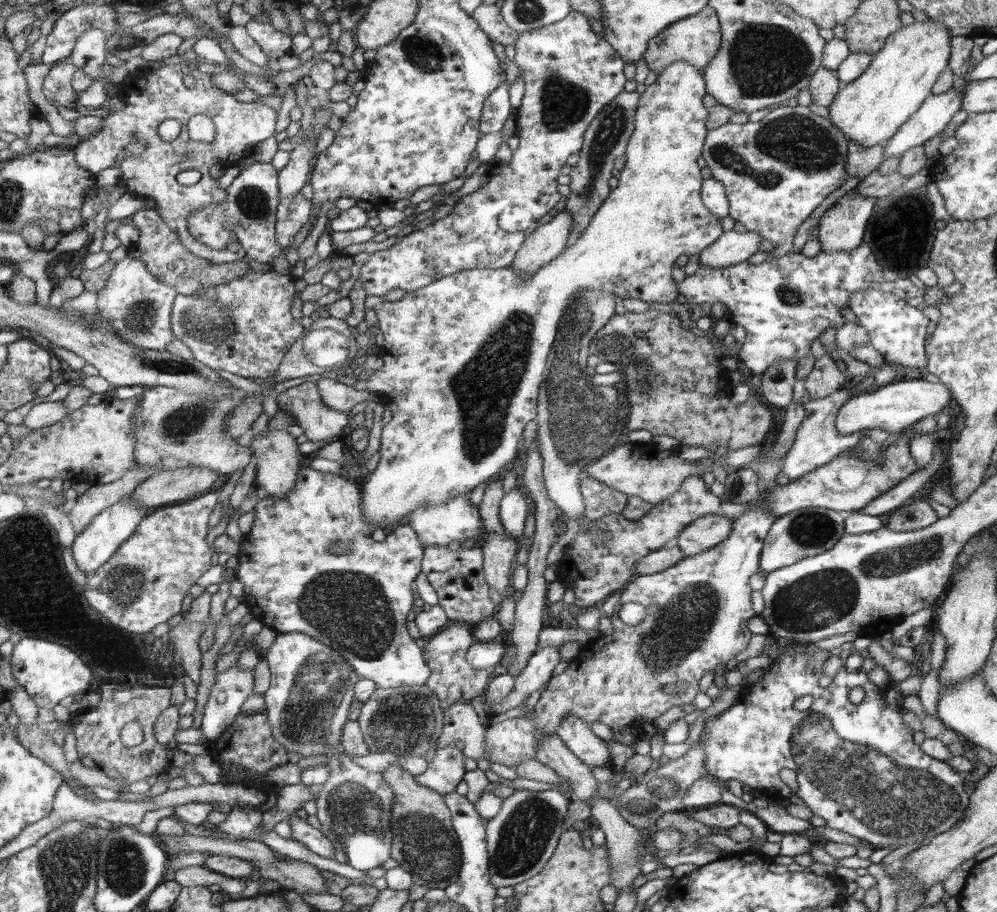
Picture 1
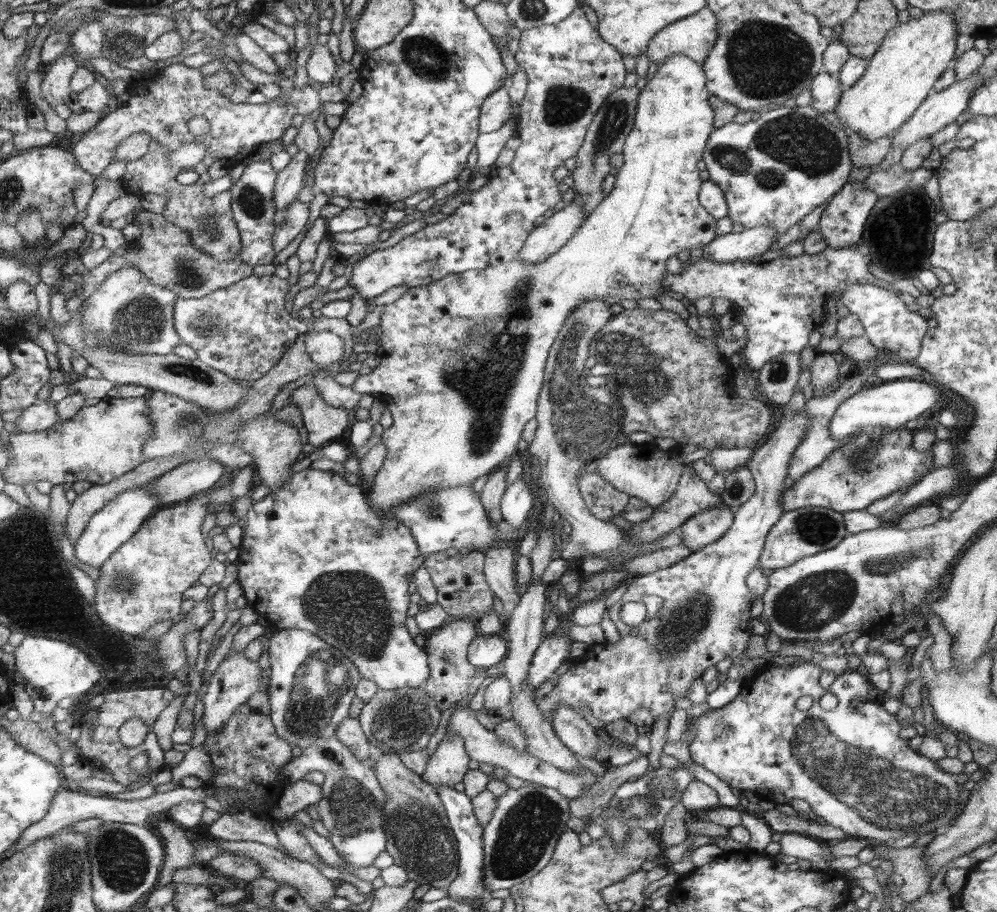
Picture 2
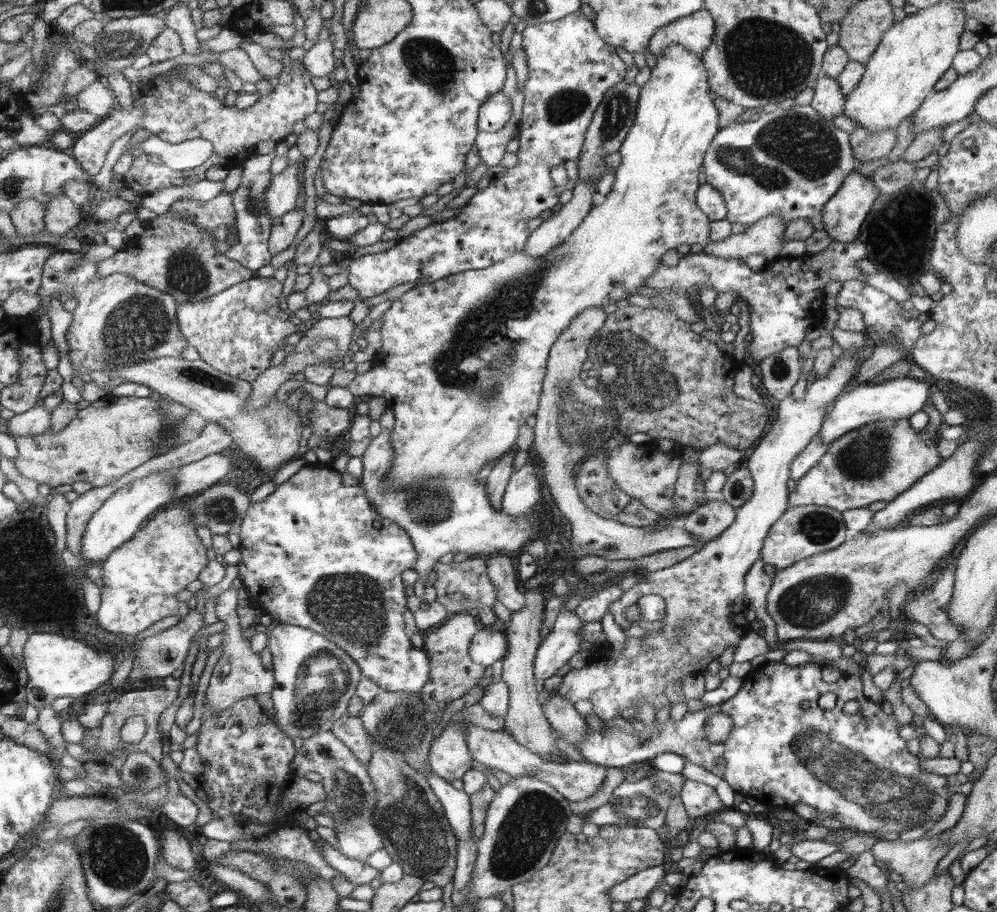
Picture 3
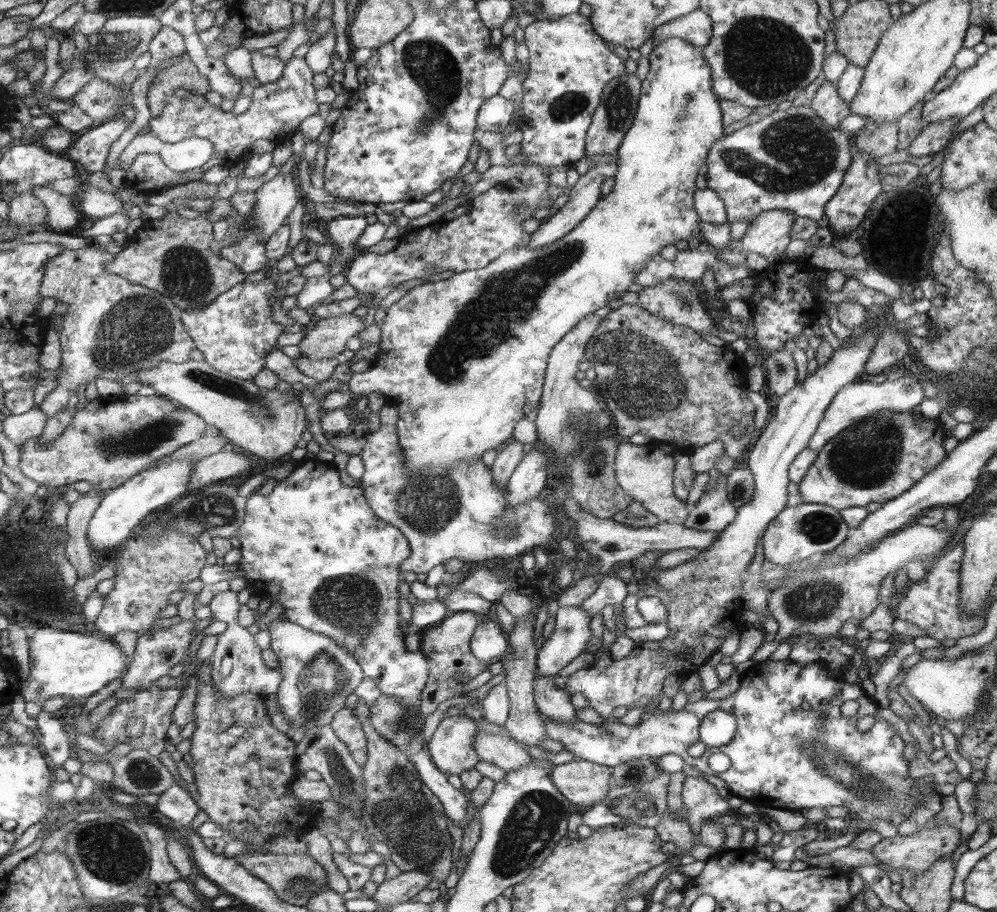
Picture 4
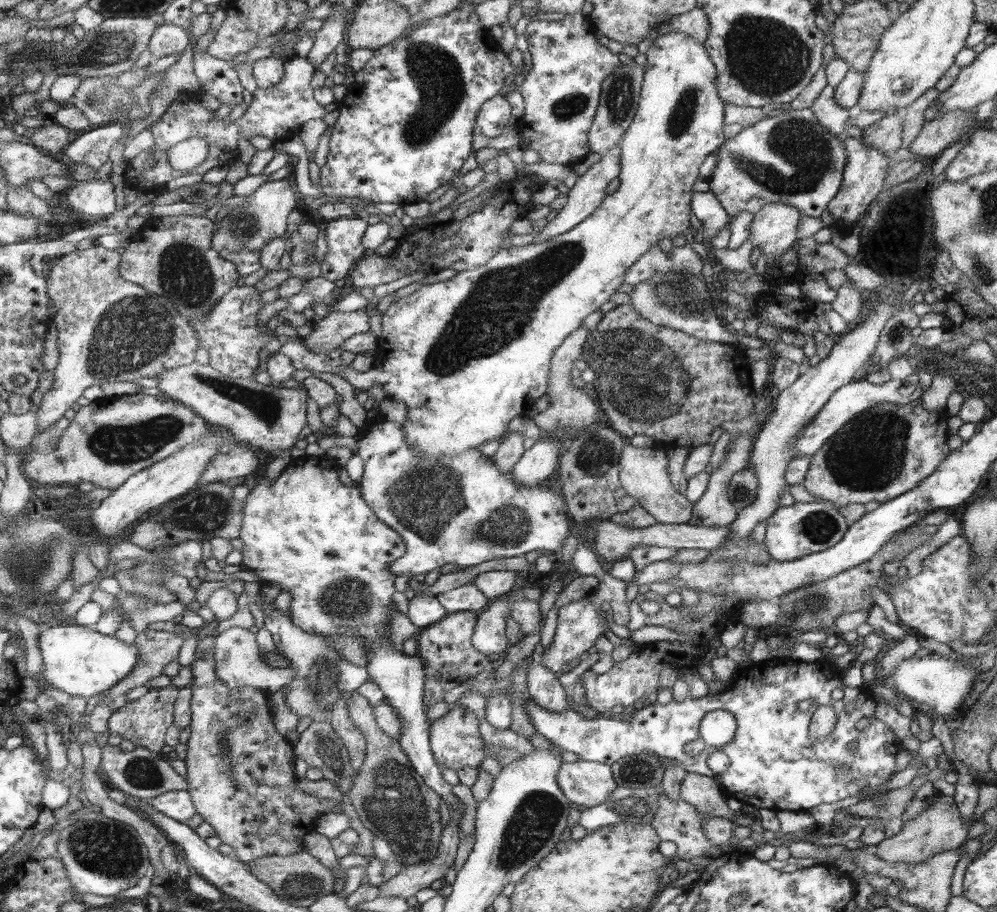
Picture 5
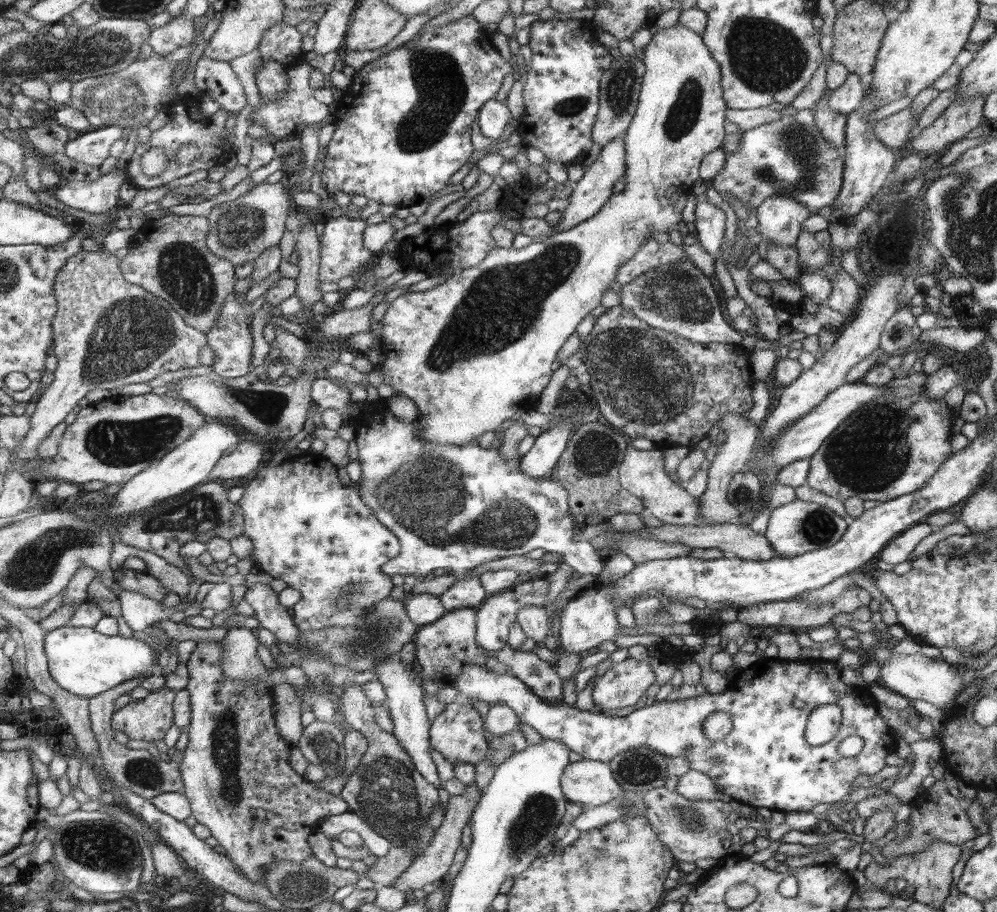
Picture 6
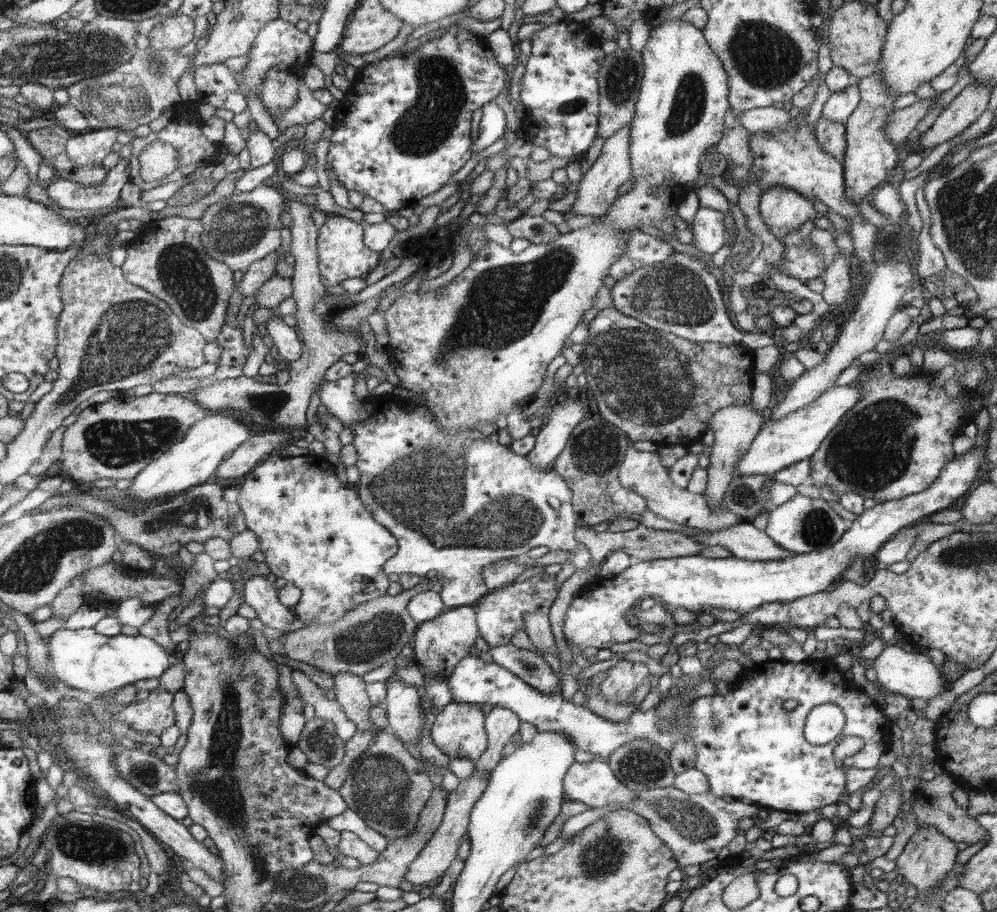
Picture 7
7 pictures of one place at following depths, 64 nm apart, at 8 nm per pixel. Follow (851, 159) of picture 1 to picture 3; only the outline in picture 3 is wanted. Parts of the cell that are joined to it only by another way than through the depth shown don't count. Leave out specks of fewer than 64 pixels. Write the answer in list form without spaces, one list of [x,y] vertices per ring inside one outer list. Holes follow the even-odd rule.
[[[856,127],[849,135],[850,147],[860,164],[884,158],[896,146],[896,130],[889,128],[872,134],[865,128]]]

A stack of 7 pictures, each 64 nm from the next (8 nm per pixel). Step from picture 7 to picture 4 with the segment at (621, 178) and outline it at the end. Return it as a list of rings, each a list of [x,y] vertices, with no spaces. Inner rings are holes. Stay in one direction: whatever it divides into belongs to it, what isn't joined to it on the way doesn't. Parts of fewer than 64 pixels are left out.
[[[598,163],[584,173],[577,183],[570,187],[569,199],[566,204],[530,234],[527,247],[542,248],[575,230],[603,198],[600,194],[600,185],[603,180],[614,176],[616,171],[618,171],[617,164]]]

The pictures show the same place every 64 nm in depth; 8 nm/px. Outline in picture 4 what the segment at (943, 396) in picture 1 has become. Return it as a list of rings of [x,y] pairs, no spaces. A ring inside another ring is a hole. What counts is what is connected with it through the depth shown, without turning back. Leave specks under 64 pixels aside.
[[[909,373],[905,377],[895,380],[887,379],[882,383],[874,383],[869,379],[858,379],[857,383],[850,383],[835,396],[835,400],[827,408],[824,419],[821,420],[819,428],[813,438],[810,439],[809,446],[812,450],[820,451],[821,448],[836,435],[839,435],[845,428],[859,422],[862,418],[869,418],[875,412],[891,410],[892,412],[912,412],[925,399],[922,383],[914,374]]]

